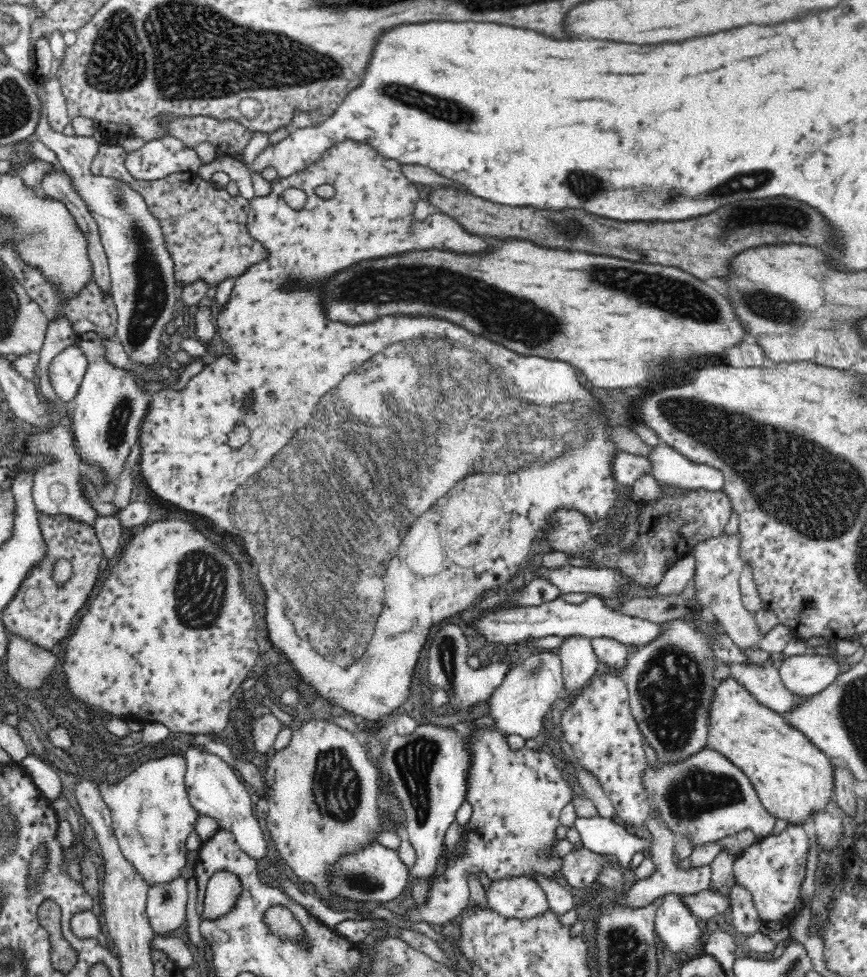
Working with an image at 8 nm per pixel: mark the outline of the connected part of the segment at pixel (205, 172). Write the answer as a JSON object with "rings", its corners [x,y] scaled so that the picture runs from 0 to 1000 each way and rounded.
{"rings":[[[261,158],[257,159],[254,164],[249,164],[249,166],[247,166],[247,164],[239,166],[238,170],[233,170],[231,174],[226,175],[226,178],[230,179],[231,182],[235,182],[238,186],[241,186],[245,183],[245,178],[250,175],[261,176],[264,182],[272,186],[277,201],[287,207],[295,202],[290,175],[284,168],[270,164],[269,160]]]}

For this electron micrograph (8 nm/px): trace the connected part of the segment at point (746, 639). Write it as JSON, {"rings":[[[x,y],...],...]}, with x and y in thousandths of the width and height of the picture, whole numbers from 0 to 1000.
{"rings":[[[833,544],[826,549],[806,553],[796,567],[802,571],[800,591],[803,591],[805,617],[818,629],[826,631],[826,634],[833,638],[833,642],[837,644],[839,651],[856,668],[860,668],[860,665],[878,665],[886,670],[901,669],[909,656],[917,651],[916,646],[897,638],[888,647],[879,647],[870,628],[856,619],[851,592],[859,577],[854,568],[854,544],[847,547],[837,547]]]}

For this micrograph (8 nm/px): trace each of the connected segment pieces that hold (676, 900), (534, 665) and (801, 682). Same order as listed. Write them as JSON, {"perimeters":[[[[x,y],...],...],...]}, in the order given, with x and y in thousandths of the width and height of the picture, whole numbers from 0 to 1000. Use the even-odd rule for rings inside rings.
{"perimeters":[[[[777,913],[762,918],[755,933],[754,956],[775,975],[796,974],[798,981],[812,976],[812,969],[804,964],[809,952],[798,921]]],[[[637,667],[617,668],[584,690],[580,700],[564,718],[562,730],[573,738],[570,745],[584,751],[585,754],[599,752],[606,757],[611,757],[627,747],[630,729],[644,714],[649,712],[651,707],[652,696],[644,670]]],[[[911,671],[900,680],[899,692],[915,710],[934,714],[963,700],[969,691],[969,679],[962,671]]]]}

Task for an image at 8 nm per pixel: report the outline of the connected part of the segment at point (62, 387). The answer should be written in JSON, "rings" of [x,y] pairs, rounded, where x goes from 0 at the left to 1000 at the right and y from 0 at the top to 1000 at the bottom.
{"rings":[[[89,352],[73,356],[58,372],[55,385],[66,407],[81,414],[97,385],[100,368]]]}

